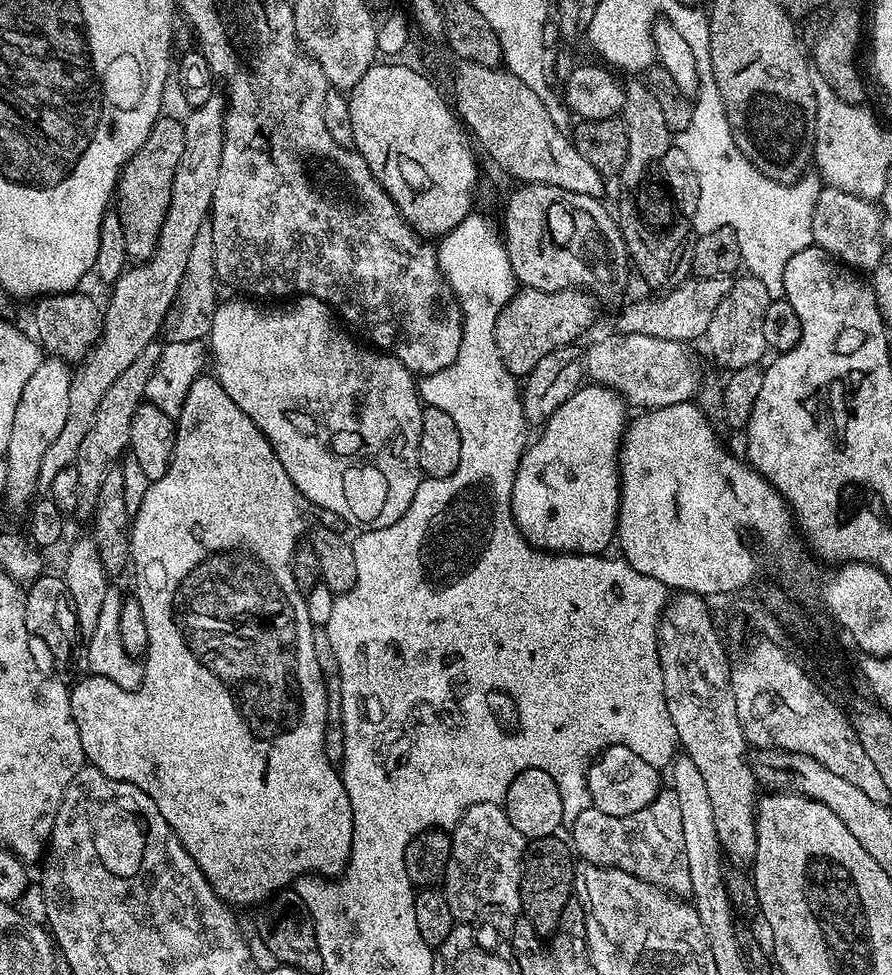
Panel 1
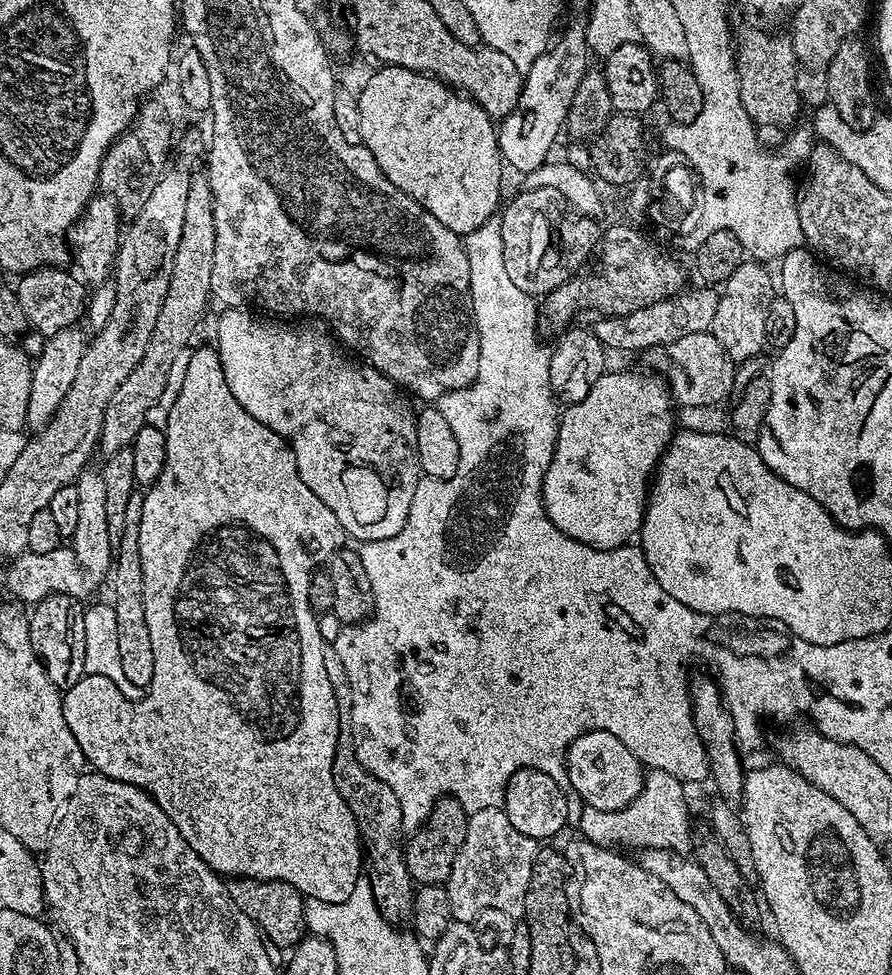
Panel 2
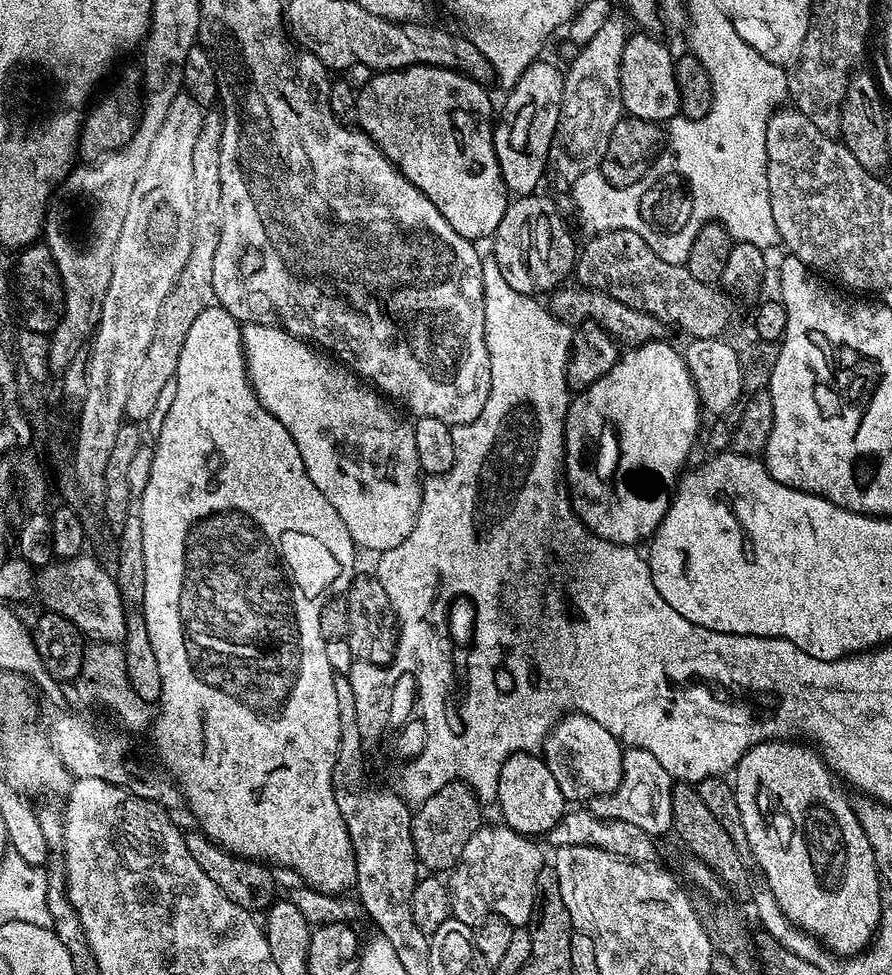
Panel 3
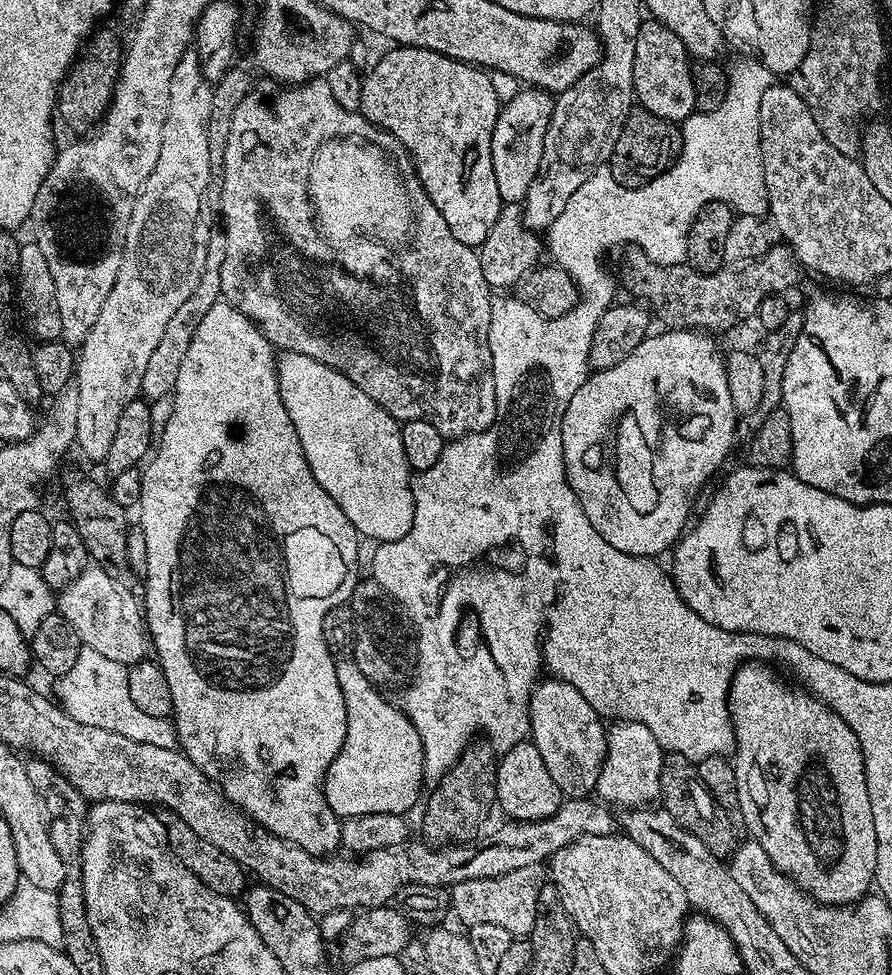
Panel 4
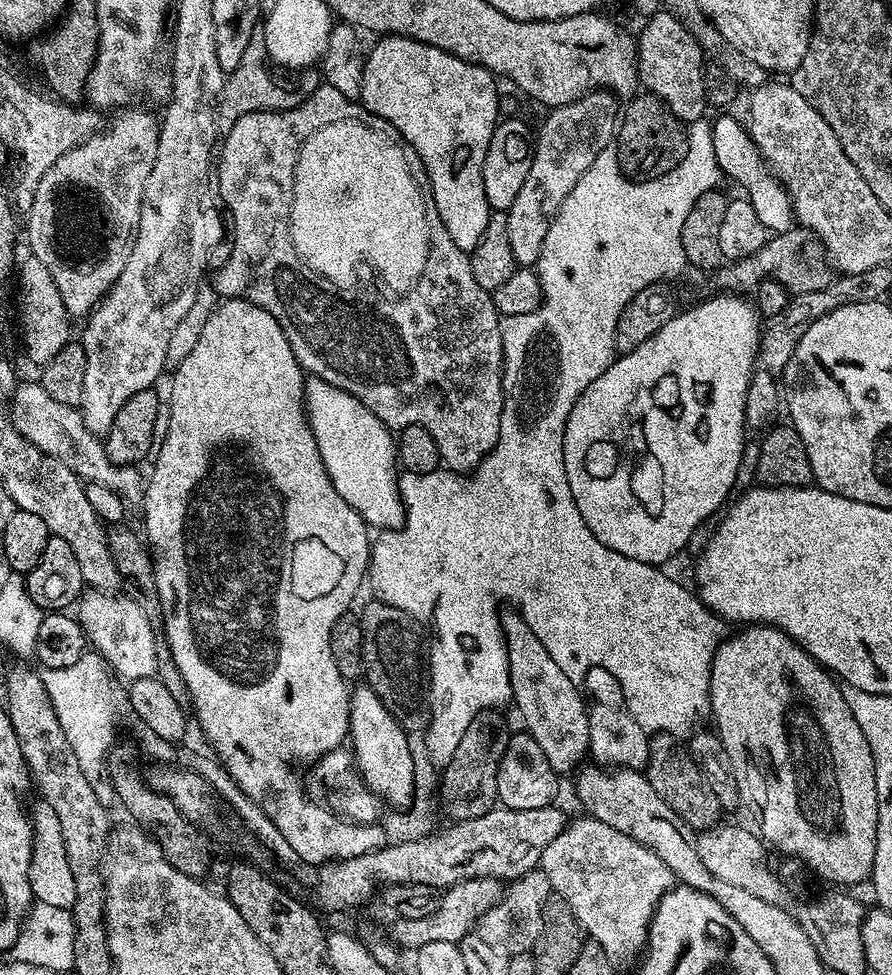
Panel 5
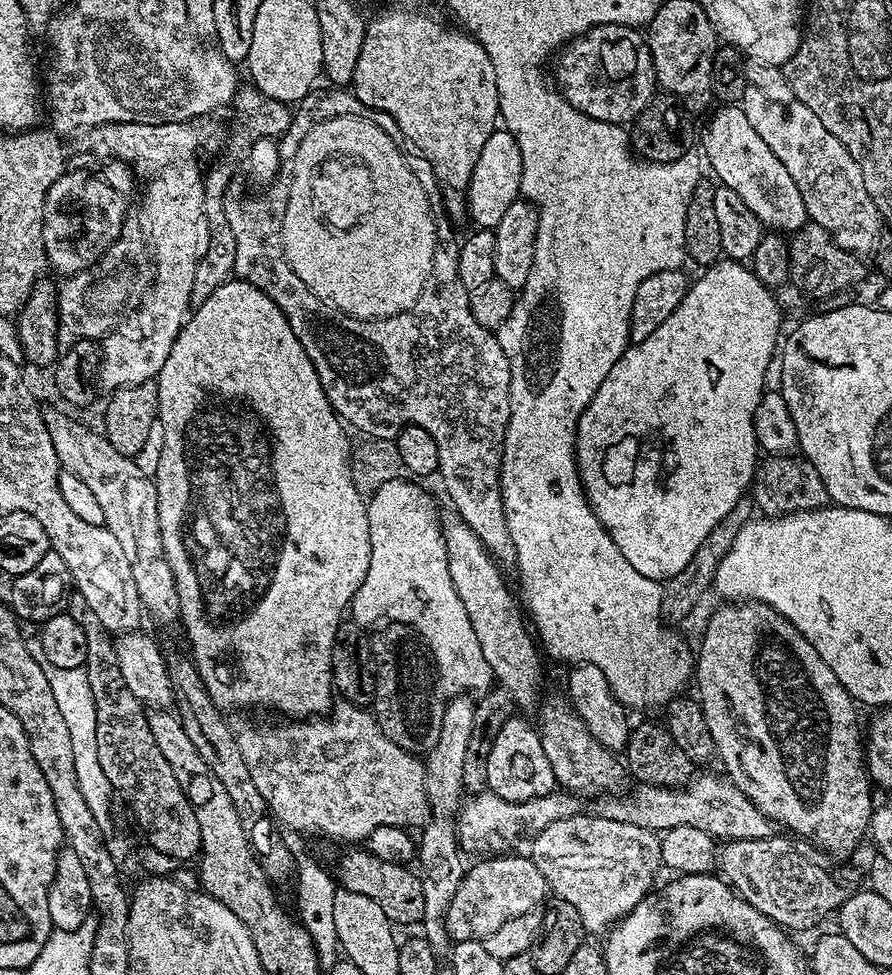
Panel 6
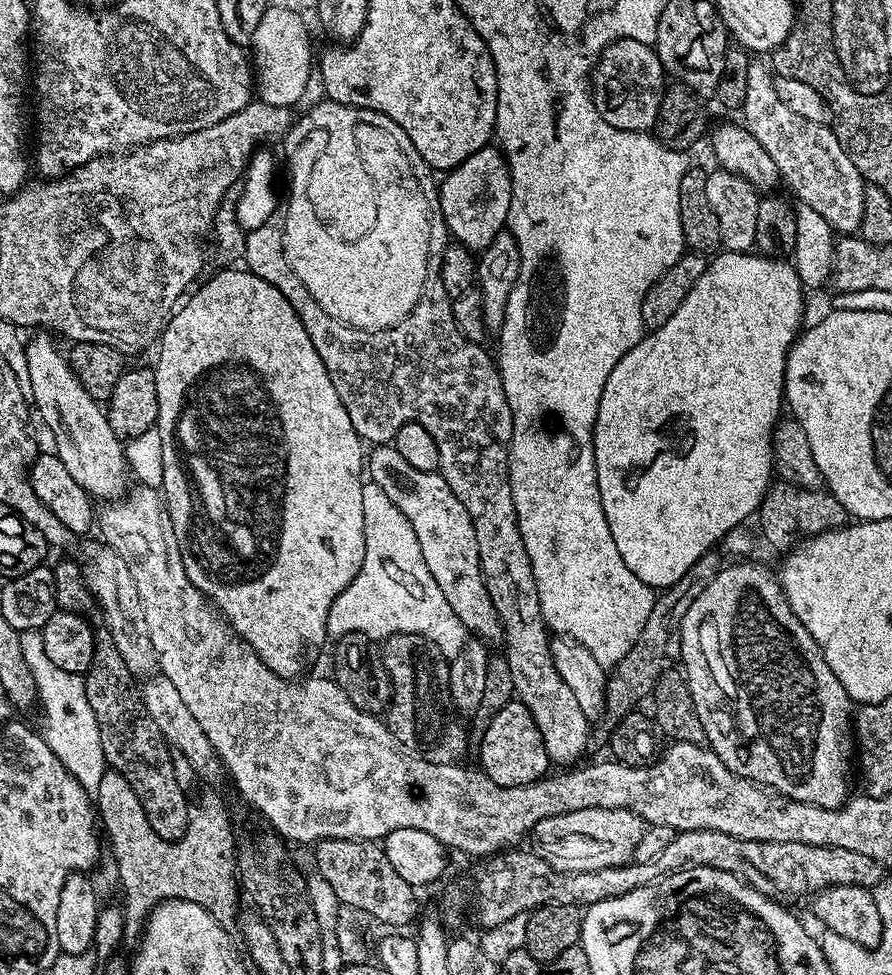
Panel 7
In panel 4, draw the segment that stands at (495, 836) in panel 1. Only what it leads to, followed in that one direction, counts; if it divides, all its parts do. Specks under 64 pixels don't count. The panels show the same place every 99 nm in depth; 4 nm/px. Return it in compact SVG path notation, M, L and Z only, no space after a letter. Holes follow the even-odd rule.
M544 864L534 866L522 866L522 870L510 870L510 874L502 874L494 878L474 878L470 882L454 884L450 889L450 908L464 926L471 926L476 923L489 923L495 926L502 926L512 938L524 938L531 933L534 922L538 918L536 907L540 904L540 891L546 884L546 868Z

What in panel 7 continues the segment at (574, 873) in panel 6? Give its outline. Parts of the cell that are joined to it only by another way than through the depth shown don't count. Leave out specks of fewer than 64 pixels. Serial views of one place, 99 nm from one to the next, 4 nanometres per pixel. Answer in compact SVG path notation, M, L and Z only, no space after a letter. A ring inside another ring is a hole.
M586 808L538 822L531 830L534 851L541 856L556 872L589 872L603 868L617 868L620 864L629 863L636 855L636 847L642 838L646 825L644 819L625 808Z

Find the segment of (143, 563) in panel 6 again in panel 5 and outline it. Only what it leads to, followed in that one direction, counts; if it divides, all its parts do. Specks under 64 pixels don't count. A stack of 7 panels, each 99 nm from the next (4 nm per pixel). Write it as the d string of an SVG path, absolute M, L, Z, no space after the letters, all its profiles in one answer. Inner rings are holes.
M35 379L17 383L16 391L10 401L12 425L38 450L58 458L71 472L76 473L81 481L91 482L98 486L110 486L110 490L120 493L125 501L139 501L146 487L145 477L140 477L140 468L126 464L115 464L104 449L104 441L96 436L84 421L79 408L66 406L66 402L58 402L50 398L46 390Z

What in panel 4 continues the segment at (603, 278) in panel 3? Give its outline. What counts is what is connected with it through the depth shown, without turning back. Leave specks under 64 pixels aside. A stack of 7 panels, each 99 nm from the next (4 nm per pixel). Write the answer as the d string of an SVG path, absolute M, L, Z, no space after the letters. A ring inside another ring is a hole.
M783 242L773 243L768 252L756 260L739 266L725 266L717 272L700 272L686 262L656 264L639 246L629 247L625 252L628 253L620 264L620 276L618 272L623 291L625 288L632 295L629 297L647 306L651 315L664 323L661 325L665 329L682 332L717 334L730 331L743 320L751 321L767 296L788 294L802 273L800 261Z

